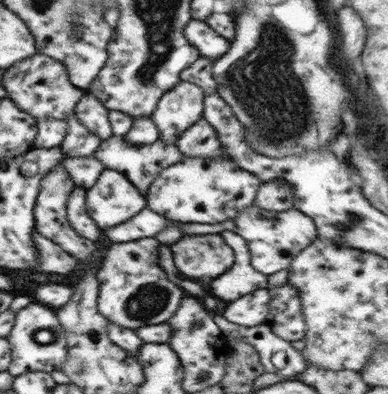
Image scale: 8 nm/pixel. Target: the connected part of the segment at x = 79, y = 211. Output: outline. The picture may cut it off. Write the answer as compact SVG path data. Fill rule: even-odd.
M76 187L67 198L67 217L72 228L82 234L84 238L96 240L102 230L96 226L93 218L86 212L85 203L86 189Z

